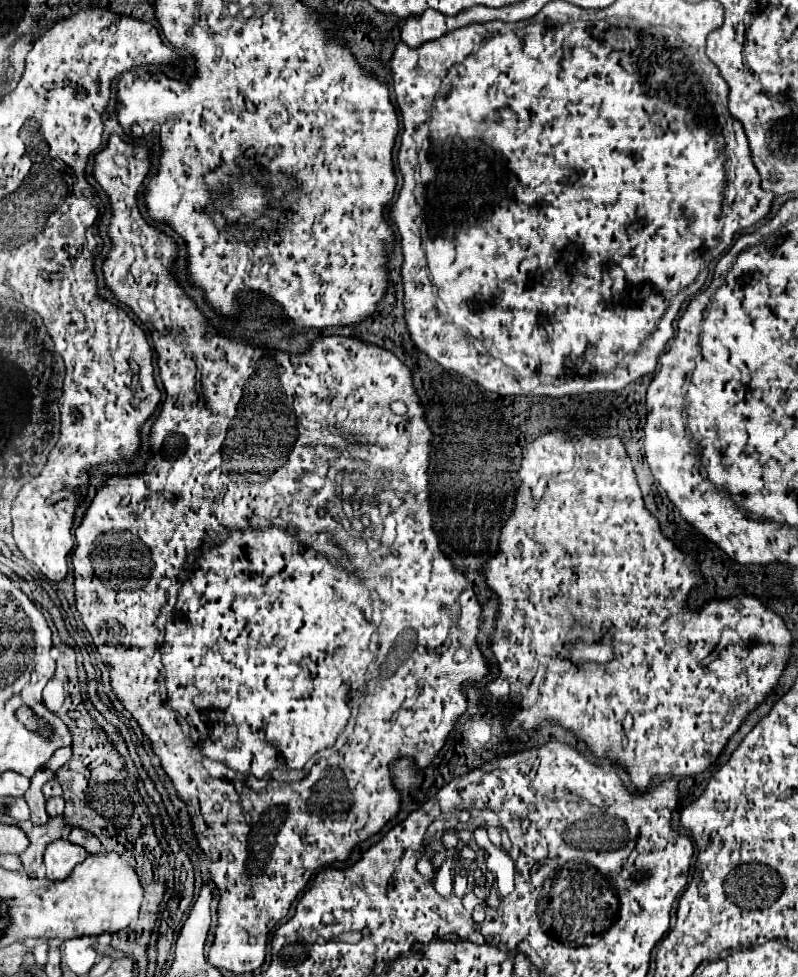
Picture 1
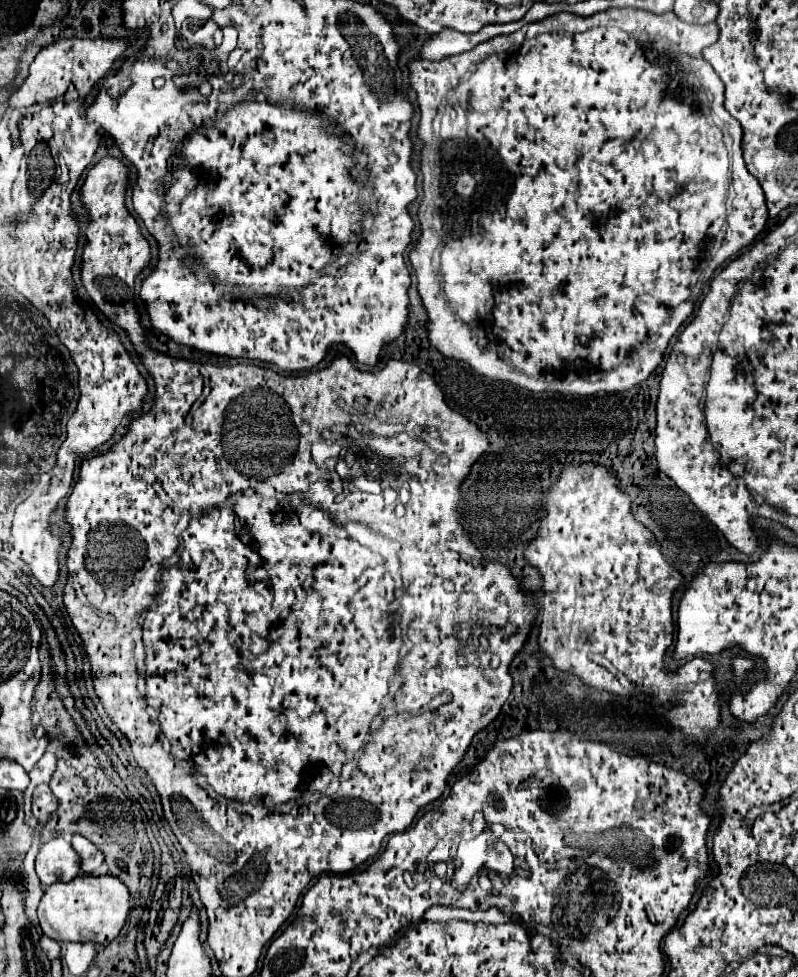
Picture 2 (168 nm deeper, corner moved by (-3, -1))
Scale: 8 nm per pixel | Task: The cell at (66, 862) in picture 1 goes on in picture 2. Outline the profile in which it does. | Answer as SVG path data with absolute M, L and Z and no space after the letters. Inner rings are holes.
M51 839L45 843L35 859L37 877L43 887L49 887L57 881L71 881L79 875L79 857L75 849L65 839Z

